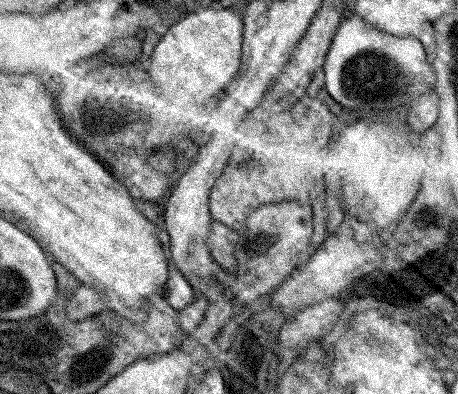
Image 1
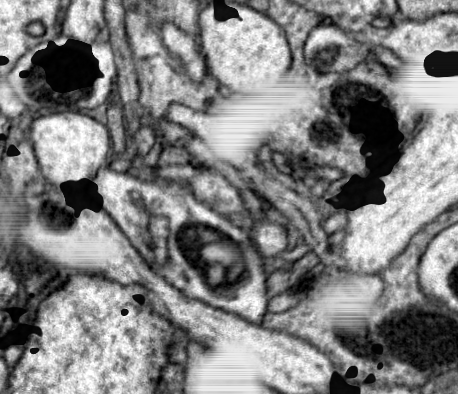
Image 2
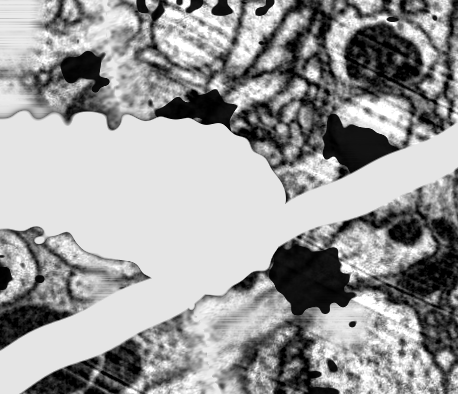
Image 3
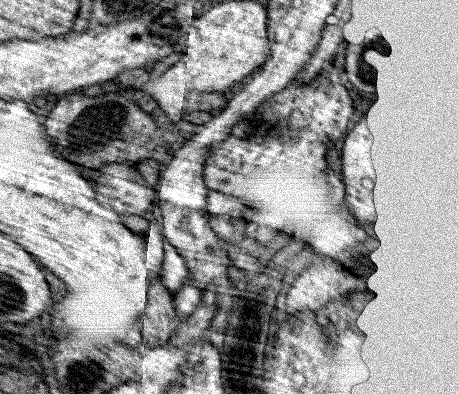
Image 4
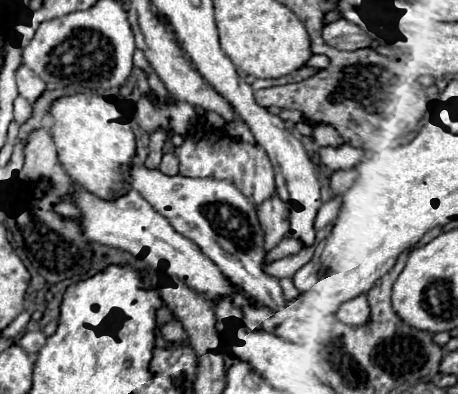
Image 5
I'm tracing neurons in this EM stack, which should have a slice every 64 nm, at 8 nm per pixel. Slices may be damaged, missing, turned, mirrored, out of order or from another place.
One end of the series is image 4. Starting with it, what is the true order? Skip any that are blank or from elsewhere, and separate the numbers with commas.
4, 1, 5, 3, 2

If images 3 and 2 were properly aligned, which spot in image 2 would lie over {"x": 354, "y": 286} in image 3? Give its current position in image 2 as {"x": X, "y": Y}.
{"x": 106, "y": 283}

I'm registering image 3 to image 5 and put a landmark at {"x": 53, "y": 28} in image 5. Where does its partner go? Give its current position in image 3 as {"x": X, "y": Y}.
{"x": 406, "y": 28}

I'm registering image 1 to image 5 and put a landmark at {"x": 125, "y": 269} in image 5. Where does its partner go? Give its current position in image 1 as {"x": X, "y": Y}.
{"x": 356, "y": 300}

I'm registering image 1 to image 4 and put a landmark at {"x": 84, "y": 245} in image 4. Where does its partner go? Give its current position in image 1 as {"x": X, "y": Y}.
{"x": 98, "y": 235}

